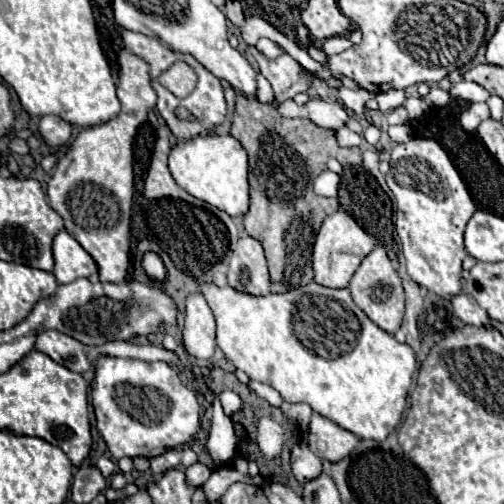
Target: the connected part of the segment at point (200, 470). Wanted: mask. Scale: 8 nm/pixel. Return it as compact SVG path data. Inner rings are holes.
M197 462L197 464L189 466L189 468L185 470L185 474L187 474L187 482L189 482L189 484L193 484L193 486L203 486L203 482L211 476L211 468L205 466L203 462Z

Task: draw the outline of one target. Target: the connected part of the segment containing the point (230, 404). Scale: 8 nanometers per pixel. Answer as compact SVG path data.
M231 390L221 392L221 394L219 394L219 400L221 400L223 412L225 412L227 416L233 416L235 412L241 410L241 398L239 398L235 392L231 392Z

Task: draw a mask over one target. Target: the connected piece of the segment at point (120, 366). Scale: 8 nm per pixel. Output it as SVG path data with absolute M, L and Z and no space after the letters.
M99 356L91 382L91 404L97 430L103 436L113 460L123 456L153 458L165 450L191 440L199 430L199 402L167 362L141 362L135 358Z

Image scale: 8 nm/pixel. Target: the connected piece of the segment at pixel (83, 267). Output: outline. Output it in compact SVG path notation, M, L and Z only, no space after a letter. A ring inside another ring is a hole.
M59 230L57 236L53 238L53 258L55 258L53 274L59 284L73 282L81 276L89 278L91 274L97 272L95 260L65 230Z

